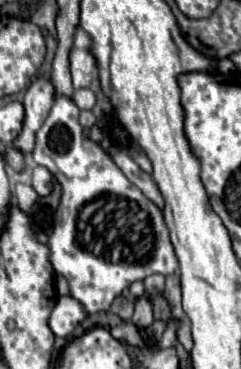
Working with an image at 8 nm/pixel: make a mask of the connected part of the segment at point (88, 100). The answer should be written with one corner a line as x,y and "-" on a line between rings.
76,89
72,99
78,105
78,109
92,109
96,105
96,95
92,93
92,89

